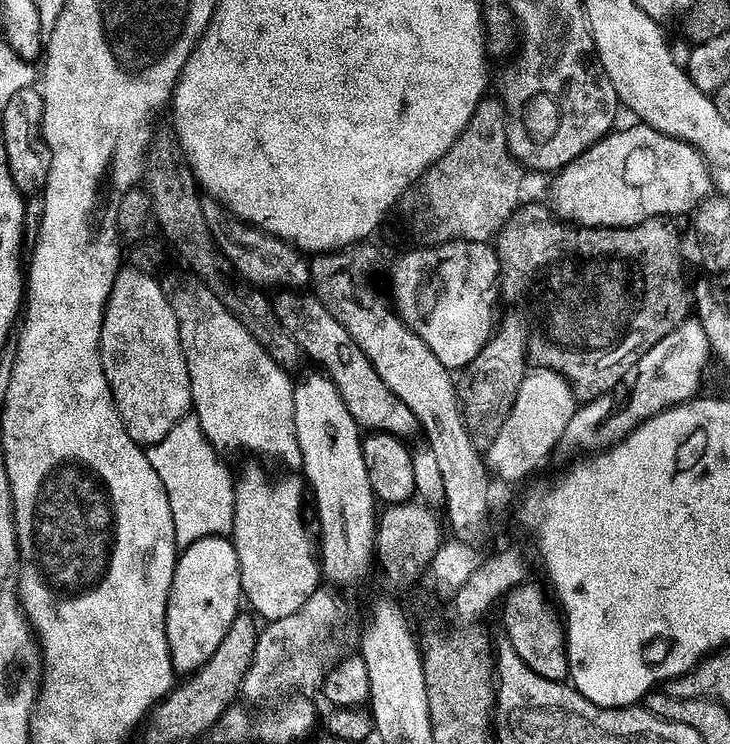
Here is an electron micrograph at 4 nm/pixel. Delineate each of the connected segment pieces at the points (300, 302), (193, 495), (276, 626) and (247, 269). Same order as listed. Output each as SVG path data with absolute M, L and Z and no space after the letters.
M300 290L281 291L280 297L275 297L274 307L276 317L280 320L290 338L298 342L301 353L313 360L313 365L319 366L326 375L334 382L338 394L342 394L342 402L346 402L346 410L354 418L354 422L360 425L361 429L372 432L385 432L388 438L406 438L404 436L417 435L418 425L416 415L378 378L378 372L374 370L372 363L366 354L346 334L346 326L326 310L326 306L321 302L320 297L315 294L303 296Z
M194 414L185 416L161 443L153 445L147 451L147 456L170 498L177 547L183 550L196 545L198 541L205 540L207 536L202 534L204 522L202 516L198 516L198 510L202 512L202 504L204 504L204 498L198 496L198 488L200 488L198 478L200 474L212 474L216 470L214 465L218 463L218 458L214 448L203 434L197 416Z
M327 590L315 592L310 598L310 602L306 602L306 606L302 606L302 610L298 610L298 614L290 614L290 618L271 621L259 633L253 664L245 676L243 699L248 699L252 704L264 704L267 700L274 699L275 696L283 697L285 694L295 693L292 692L295 688L312 688L316 683L317 687L327 677L329 671L345 659L353 651L351 648L355 644L357 647L361 640L361 625L356 625L356 620L352 617L347 602L339 600L334 593L327 592Z
M214 198L207 199L203 203L203 214L219 248L230 258L230 262L234 263L240 276L253 287L265 289L276 286L278 286L277 288L304 288L311 283L311 263L292 244L245 223L244 220L239 219L230 209Z

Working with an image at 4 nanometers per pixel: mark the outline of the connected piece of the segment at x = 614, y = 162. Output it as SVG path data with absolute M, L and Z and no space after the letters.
M637 123L632 128L622 128L597 141L556 178L550 204L560 220L575 222L581 228L633 228L659 216L681 218L687 212L696 212L713 195L712 172L695 146L667 136L647 124Z

